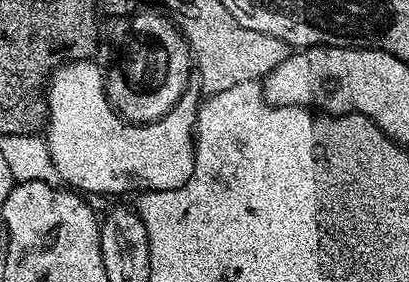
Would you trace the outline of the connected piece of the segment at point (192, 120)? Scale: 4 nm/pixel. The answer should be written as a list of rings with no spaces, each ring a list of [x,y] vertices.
[[[66,62],[58,66],[47,83],[44,96],[51,159],[59,168],[60,181],[66,187],[86,195],[132,195],[138,189],[137,182],[145,192],[174,190],[191,176],[202,90],[189,90],[189,94],[181,98],[181,106],[177,106],[165,122],[148,126],[145,130],[122,127],[117,118],[105,110],[105,101],[101,99],[101,78],[97,78],[97,70],[93,71],[88,62]]]

